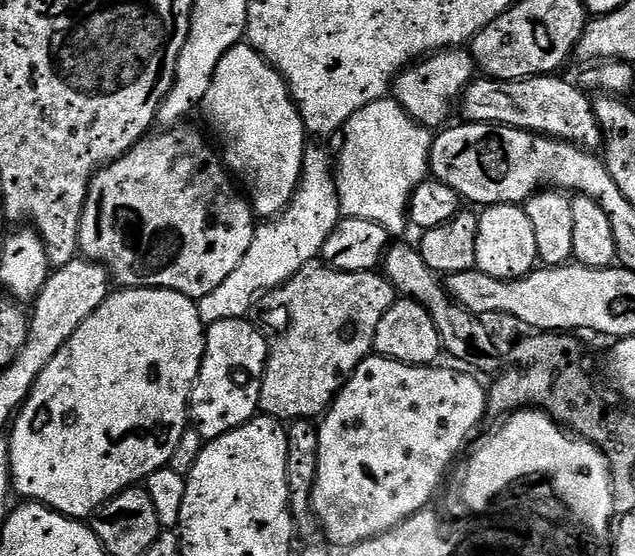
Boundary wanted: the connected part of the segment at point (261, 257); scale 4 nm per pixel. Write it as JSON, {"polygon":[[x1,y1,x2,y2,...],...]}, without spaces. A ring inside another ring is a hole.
{"polygon":[[314,144,307,145,306,159,302,162,302,178,298,181,296,192,285,210,272,218,263,221,255,229,252,244,248,244,248,252,244,252,244,260,208,296,197,299,198,315,205,327,229,318,246,318,249,315,250,301,254,294,278,289,300,268,315,261,321,255,328,236,336,228,339,218,343,217,338,199,338,183,333,169,326,167,328,154]]}

